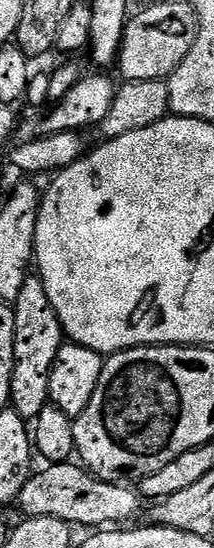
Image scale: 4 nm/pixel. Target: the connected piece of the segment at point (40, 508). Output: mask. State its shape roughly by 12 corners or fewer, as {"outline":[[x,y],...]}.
{"outline":[[75,462],[47,464],[19,495],[28,517],[103,530],[141,497]]}

